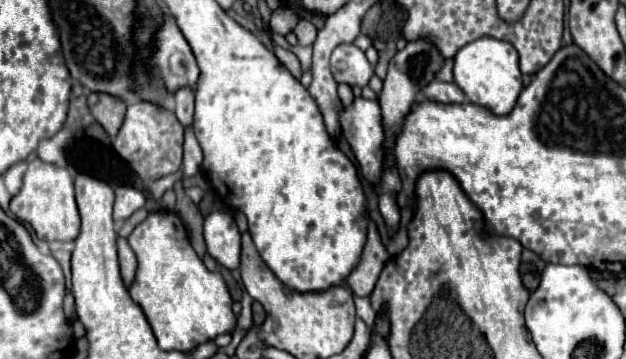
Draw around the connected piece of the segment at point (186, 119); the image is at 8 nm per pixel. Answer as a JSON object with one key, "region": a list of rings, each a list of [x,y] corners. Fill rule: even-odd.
{"region":[[[183,86],[175,92],[175,116],[183,126],[189,126],[193,122],[193,90],[189,86]]]}

